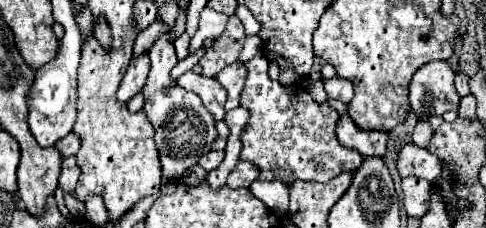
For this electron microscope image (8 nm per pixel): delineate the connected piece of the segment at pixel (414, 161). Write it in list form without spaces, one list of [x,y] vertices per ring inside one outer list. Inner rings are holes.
[[[406,144],[398,154],[398,172],[402,178],[416,176],[436,184],[442,178],[442,162],[424,148]]]

